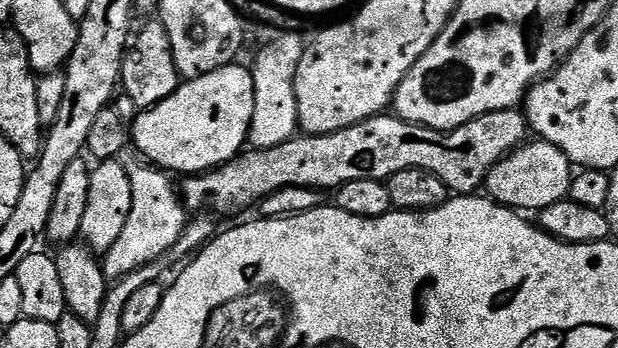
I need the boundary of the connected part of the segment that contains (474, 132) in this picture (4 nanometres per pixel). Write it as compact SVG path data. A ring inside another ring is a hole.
M520 108L483 114L453 130L435 130L429 126L420 126L417 122L407 122L405 118L395 113L381 112L333 134L297 136L269 150L245 149L235 158L230 159L225 166L185 177L182 201L189 211L196 210L192 212L207 212L212 216L236 214L239 210L250 209L252 205L253 209L274 192L287 186L305 186L311 190L335 192L342 184L350 184L354 180L378 180L387 183L388 179L393 178L398 172L407 170L429 170L447 184L453 195L472 196L479 191L476 190L479 186L481 189L487 183L488 173L505 156L525 145L529 138L528 115Z

